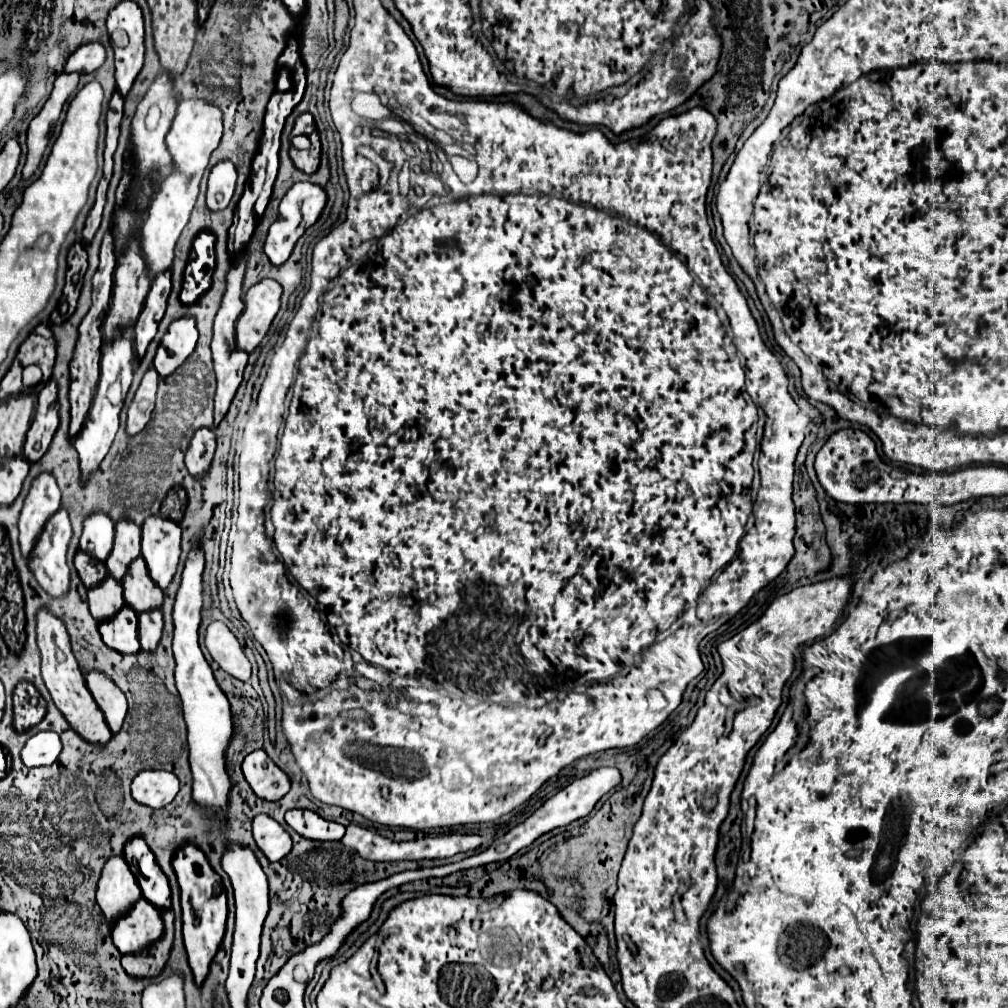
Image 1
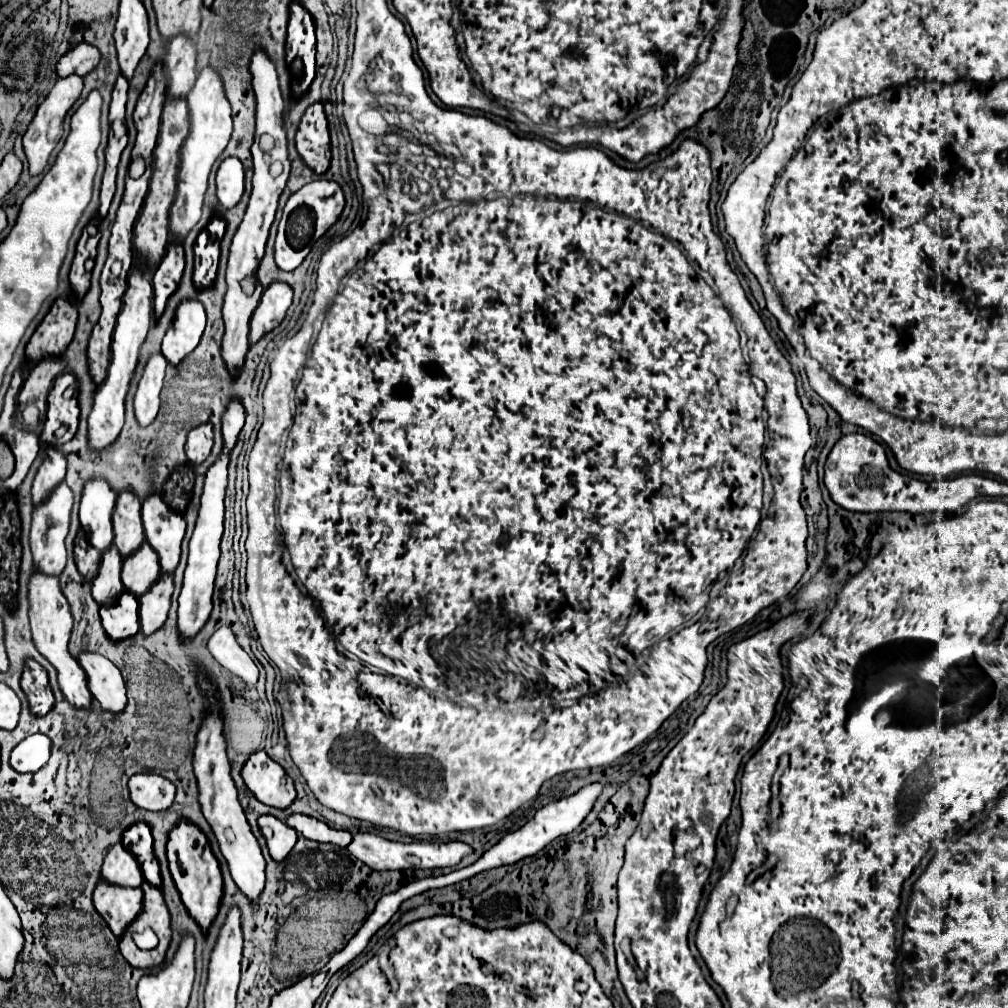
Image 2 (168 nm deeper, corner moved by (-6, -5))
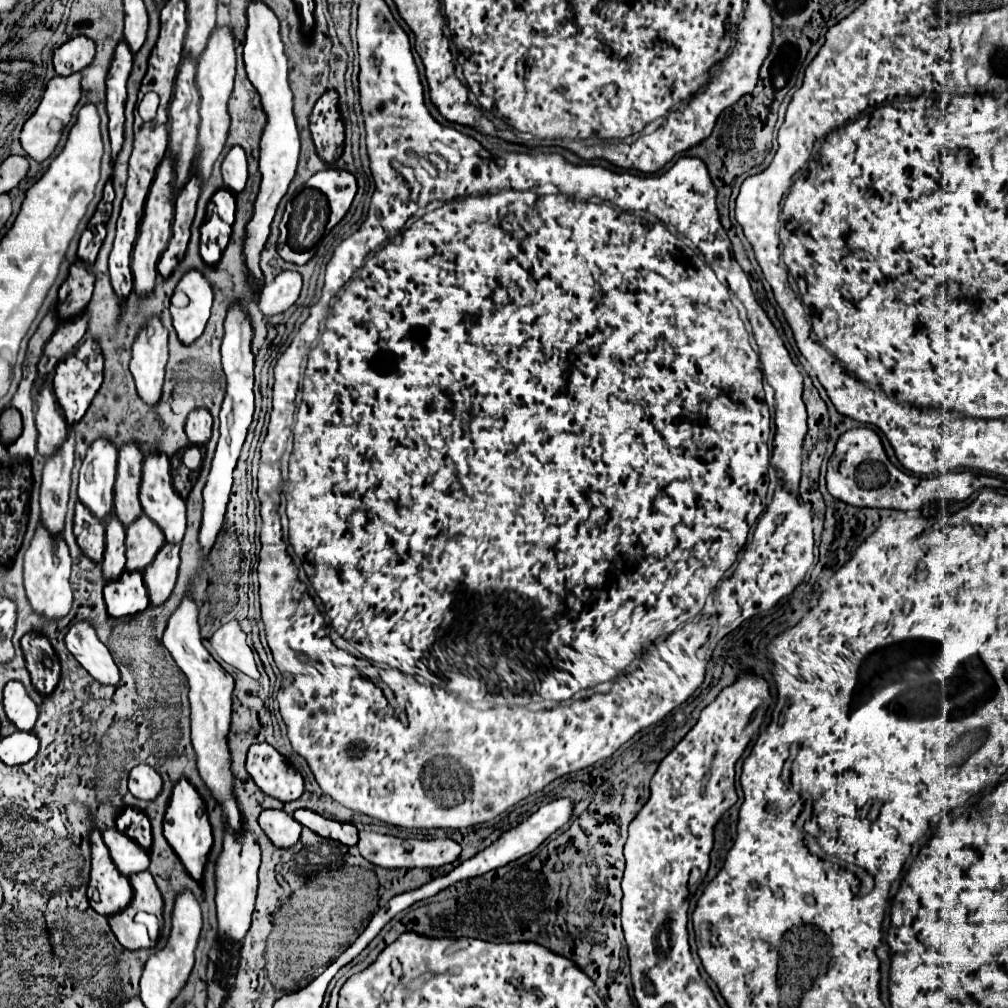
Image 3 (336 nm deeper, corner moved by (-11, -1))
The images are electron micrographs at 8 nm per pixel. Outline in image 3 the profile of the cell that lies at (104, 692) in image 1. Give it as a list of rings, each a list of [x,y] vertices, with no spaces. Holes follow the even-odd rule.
[[[88,622],[74,624],[66,634],[66,646],[70,654],[88,670],[88,674],[102,686],[118,686],[120,670],[110,650],[98,640],[94,628]]]

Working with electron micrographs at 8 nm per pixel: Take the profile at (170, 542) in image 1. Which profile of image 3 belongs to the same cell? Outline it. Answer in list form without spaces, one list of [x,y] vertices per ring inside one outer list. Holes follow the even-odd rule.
[[[152,454],[144,460],[142,466],[142,484],[140,484],[140,502],[144,508],[144,514],[158,524],[158,528],[164,532],[166,542],[176,542],[182,544],[184,532],[186,532],[186,504],[184,500],[176,494],[172,486],[172,476],[170,476],[170,460],[164,454]]]

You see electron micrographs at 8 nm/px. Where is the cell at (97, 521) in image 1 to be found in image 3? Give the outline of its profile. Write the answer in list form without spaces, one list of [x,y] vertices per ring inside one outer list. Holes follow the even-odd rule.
[[[96,440],[80,468],[78,496],[84,506],[102,522],[114,508],[114,482],[116,482],[118,448],[106,440]]]

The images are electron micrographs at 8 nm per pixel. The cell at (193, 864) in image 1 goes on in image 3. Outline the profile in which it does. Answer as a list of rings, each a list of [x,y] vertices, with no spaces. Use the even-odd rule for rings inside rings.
[[[180,780],[174,786],[170,806],[168,806],[166,818],[164,818],[164,836],[166,836],[168,844],[174,848],[174,852],[178,854],[178,858],[182,860],[182,864],[186,866],[186,872],[190,874],[190,878],[196,878],[196,882],[202,884],[214,838],[212,838],[212,828],[210,828],[208,814],[206,814],[206,804],[202,802],[196,788],[188,780]]]

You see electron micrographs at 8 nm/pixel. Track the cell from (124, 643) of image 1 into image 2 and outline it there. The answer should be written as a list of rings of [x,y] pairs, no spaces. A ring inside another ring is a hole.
[[[121,592],[113,604],[101,604],[99,614],[103,620],[103,628],[113,640],[123,640],[135,636],[139,632],[139,600],[133,594]]]

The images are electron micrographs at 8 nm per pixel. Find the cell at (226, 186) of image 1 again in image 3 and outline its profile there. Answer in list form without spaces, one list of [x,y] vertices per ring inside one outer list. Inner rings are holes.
[[[234,146],[224,162],[222,162],[222,176],[224,176],[224,186],[234,192],[240,194],[246,186],[248,180],[248,164],[246,164],[246,152],[240,146]]]

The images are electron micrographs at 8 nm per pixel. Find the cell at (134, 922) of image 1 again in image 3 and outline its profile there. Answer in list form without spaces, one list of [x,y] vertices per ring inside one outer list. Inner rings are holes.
[[[98,830],[90,834],[90,844],[92,844],[92,874],[88,886],[90,906],[102,916],[118,914],[132,900],[134,896],[132,886],[126,876],[114,870],[114,862]]]

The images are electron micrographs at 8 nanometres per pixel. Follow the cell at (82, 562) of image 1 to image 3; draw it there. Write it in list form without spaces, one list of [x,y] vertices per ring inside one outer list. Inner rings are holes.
[[[80,502],[76,504],[76,516],[74,516],[74,536],[78,540],[78,546],[82,552],[92,560],[100,562],[104,554],[104,524],[90,514],[86,506]]]

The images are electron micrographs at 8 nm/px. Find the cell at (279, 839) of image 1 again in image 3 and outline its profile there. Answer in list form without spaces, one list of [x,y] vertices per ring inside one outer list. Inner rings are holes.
[[[264,810],[260,814],[260,828],[278,848],[290,848],[300,840],[302,826],[284,810]]]

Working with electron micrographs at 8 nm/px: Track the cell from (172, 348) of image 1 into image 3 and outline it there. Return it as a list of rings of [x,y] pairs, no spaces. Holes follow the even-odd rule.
[[[190,270],[178,282],[178,290],[182,290],[190,298],[190,304],[186,308],[176,308],[176,306],[170,308],[172,324],[178,334],[178,340],[182,344],[190,344],[200,338],[210,318],[212,288],[198,270]]]

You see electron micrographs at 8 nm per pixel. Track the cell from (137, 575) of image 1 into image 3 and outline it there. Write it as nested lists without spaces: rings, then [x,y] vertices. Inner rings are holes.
[[[142,514],[126,530],[126,572],[144,572],[166,544],[162,530]]]

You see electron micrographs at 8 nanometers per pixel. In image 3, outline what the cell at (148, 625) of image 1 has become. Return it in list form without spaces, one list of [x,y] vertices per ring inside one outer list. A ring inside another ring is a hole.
[[[166,544],[144,572],[144,582],[146,582],[152,606],[162,606],[174,590],[178,566],[180,566],[178,550],[180,550],[180,546]]]

